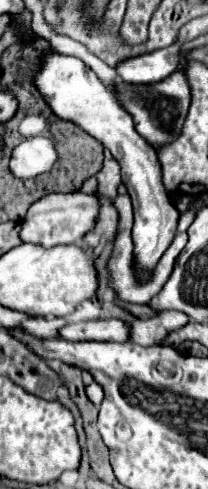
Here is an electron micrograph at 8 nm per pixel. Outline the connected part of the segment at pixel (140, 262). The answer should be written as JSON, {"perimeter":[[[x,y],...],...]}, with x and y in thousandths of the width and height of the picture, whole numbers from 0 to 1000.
{"perimeter":[[[202,106],[192,115],[192,143],[163,151],[163,176],[221,204],[250,229],[279,241],[356,249],[404,270],[452,278],[471,290],[500,294],[558,323],[587,348],[587,376],[606,380],[635,421],[644,421],[644,466],[635,466],[635,495],[644,495],[644,564],[663,577],[712,577],[731,556],[827,499],[865,434],[827,417],[817,393],[779,376],[769,331],[750,307],[654,270],[635,254],[635,237],[558,213],[538,188],[471,164],[471,155],[413,139],[413,131],[356,115],[308,115],[279,106]]]}

